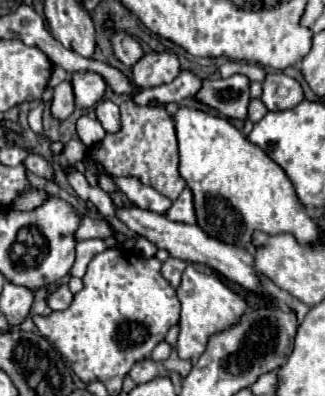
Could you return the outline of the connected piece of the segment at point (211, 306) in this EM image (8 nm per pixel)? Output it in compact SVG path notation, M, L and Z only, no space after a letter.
M192 264L186 266L186 270L182 274L182 282L176 290L178 290L180 306L182 306L180 308L180 332L178 332L176 350L178 350L180 358L196 362L198 356L206 350L208 336L222 332L228 326L236 324L238 318L246 310L246 302L242 296L232 292L216 274L198 272Z

